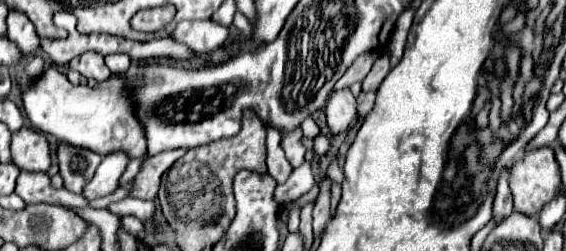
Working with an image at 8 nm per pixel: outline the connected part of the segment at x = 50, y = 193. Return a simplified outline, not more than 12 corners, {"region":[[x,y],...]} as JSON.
{"region":[[22,171],[16,193],[28,205],[90,207],[68,189],[54,189],[46,173]]}

